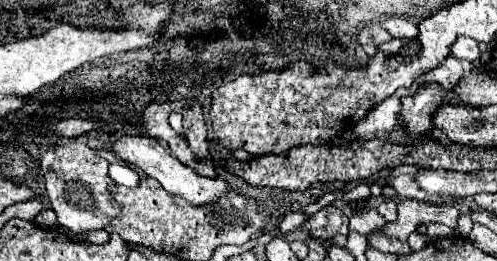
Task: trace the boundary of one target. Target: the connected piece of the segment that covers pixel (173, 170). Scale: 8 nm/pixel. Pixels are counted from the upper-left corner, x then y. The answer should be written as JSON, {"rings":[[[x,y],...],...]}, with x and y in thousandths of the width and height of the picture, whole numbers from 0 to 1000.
{"rings":[[[245,525],[237,540],[229,540],[225,579],[262,632],[282,640],[298,678],[314,686],[318,701],[330,709],[334,732],[342,732],[346,747],[362,747],[374,755],[374,770],[382,770],[386,785],[414,785],[427,770],[439,770],[439,755],[447,755],[455,732],[463,732],[463,709],[443,693],[443,686],[414,686],[406,670],[398,670],[390,648],[366,632],[350,594],[342,594],[318,540],[302,533],[302,525]]]}

